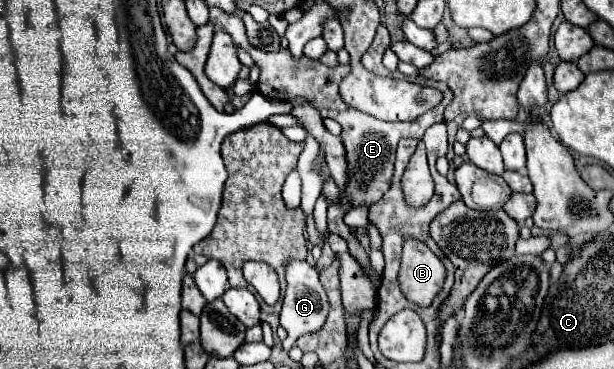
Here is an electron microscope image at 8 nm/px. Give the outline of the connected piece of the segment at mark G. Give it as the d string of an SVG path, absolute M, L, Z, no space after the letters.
M288 261L286 281L288 281L288 289L286 289L282 311L280 311L280 325L288 331L288 337L282 341L284 351L290 351L290 347L294 347L294 343L300 335L320 331L320 327L326 321L330 303L328 303L324 287L318 279L318 271L314 267L310 267L306 261Z

